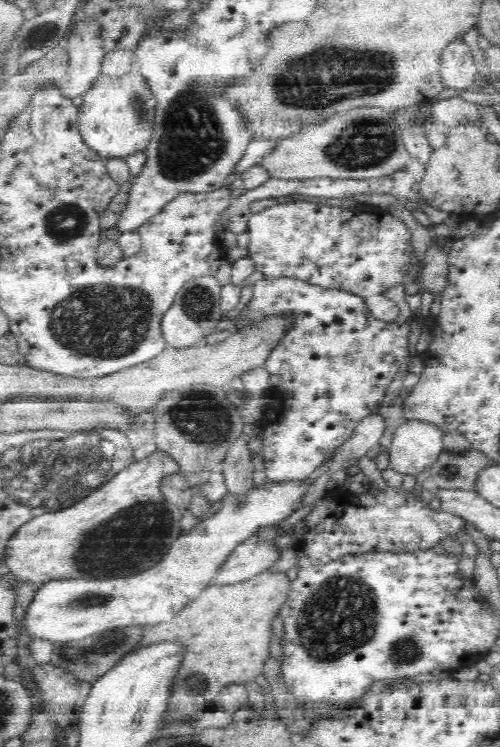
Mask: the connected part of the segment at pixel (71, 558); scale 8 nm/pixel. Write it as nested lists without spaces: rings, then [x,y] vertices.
[[[156,448],[154,452],[147,457],[144,457],[144,459],[135,460],[128,466],[125,466],[122,470],[119,470],[110,480],[107,480],[103,485],[100,485],[90,494],[90,496],[80,500],[77,504],[74,504],[69,508],[48,512],[41,516],[34,517],[33,520],[30,520],[30,523],[27,523],[25,526],[21,527],[21,530],[18,530],[17,535],[15,535],[13,540],[8,544],[8,548],[6,549],[6,565],[9,569],[8,572],[14,572],[17,576],[22,577],[22,579],[30,581],[31,583],[36,583],[39,586],[49,580],[61,578],[86,577],[90,579],[103,579],[114,576],[132,576],[136,574],[136,572],[144,572],[144,570],[150,568],[150,564],[156,564],[156,562],[166,554],[166,548],[170,548],[172,540],[176,540],[180,534],[184,533],[182,526],[180,525],[183,512],[172,505],[161,492],[161,484],[172,474],[180,474],[185,477],[185,469],[181,468],[180,464],[177,464],[176,460],[173,460],[172,456],[169,456],[168,453]]]

